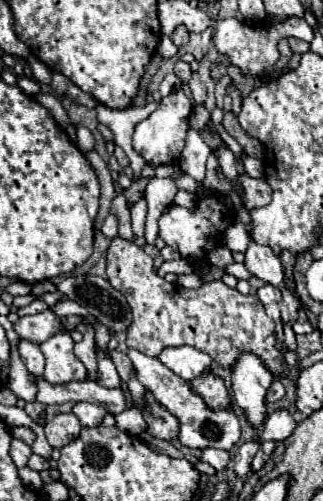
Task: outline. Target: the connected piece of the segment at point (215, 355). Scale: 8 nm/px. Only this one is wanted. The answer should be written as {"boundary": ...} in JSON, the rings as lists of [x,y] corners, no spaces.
{"boundary":[[[115,236],[107,250],[107,280],[129,302],[133,324],[127,330],[127,346],[145,356],[159,356],[171,346],[193,346],[209,354],[219,366],[233,368],[243,352],[257,354],[265,368],[275,376],[285,376],[283,350],[275,348],[275,324],[265,314],[257,296],[243,296],[239,290],[219,282],[205,282],[201,288],[185,290],[169,284],[155,274],[153,260],[135,242]]]}

